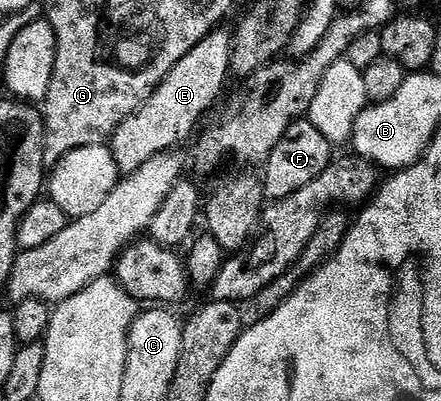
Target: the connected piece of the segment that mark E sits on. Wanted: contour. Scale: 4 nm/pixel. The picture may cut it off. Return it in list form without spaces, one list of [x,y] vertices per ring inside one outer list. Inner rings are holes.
[[[216,28],[204,41],[199,41],[173,66],[145,105],[118,126],[111,147],[122,175],[135,173],[142,164],[176,149],[175,146],[196,133],[197,122],[220,98],[231,76],[233,34],[230,29],[223,29],[227,28]]]

